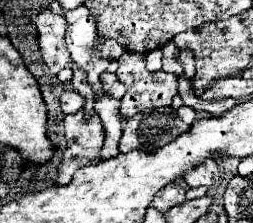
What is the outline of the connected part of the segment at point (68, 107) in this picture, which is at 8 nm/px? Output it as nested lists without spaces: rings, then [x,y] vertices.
[[[74,90],[62,92],[62,96],[60,96],[60,108],[62,108],[64,114],[76,114],[78,110],[82,110],[84,102],[86,102],[84,96],[80,96],[80,94],[74,92]]]

